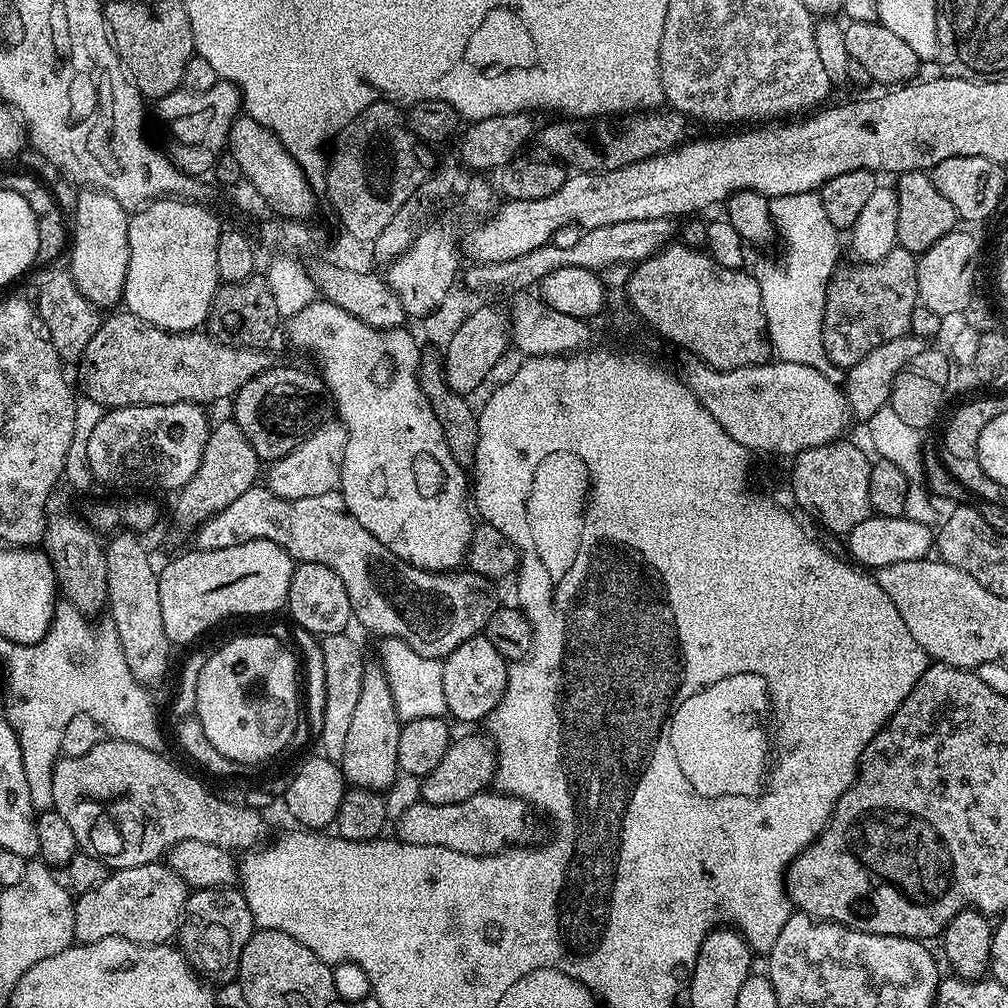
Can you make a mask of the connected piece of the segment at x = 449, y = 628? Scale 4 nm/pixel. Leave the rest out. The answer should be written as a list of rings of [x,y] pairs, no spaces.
[[[257,486],[246,490],[242,498],[230,502],[226,510],[201,524],[195,536],[197,549],[222,550],[226,546],[238,546],[251,540],[269,540],[286,549],[293,561],[318,562],[322,566],[330,566],[330,570],[342,578],[346,594],[350,594],[352,614],[357,625],[360,623],[362,627],[377,632],[380,638],[398,638],[406,642],[410,650],[418,650],[418,654],[426,658],[440,660],[462,642],[481,635],[490,614],[498,607],[497,601],[492,601],[493,585],[486,576],[471,570],[427,572],[410,566],[405,560],[399,560],[393,552],[386,550],[386,546],[382,546],[382,542],[378,542],[378,538],[374,538],[374,534],[370,534],[370,530],[366,530],[366,526],[362,526],[362,522],[354,518],[354,514],[350,514],[339,491],[318,494],[314,498],[287,500],[278,498],[266,486]]]

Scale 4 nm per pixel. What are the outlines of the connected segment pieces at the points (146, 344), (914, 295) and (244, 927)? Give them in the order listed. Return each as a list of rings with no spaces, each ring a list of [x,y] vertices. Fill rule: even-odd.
[[[127,310],[117,311],[109,318],[101,319],[86,354],[80,359],[78,371],[84,383],[83,395],[105,409],[134,408],[137,404],[199,404],[209,406],[215,400],[231,401],[242,386],[246,386],[259,372],[273,367],[264,350],[254,348],[233,348],[221,344],[209,336],[207,331],[167,332]]]
[[[894,247],[885,257],[872,264],[861,263],[860,268],[844,268],[828,281],[828,293],[824,298],[824,352],[837,369],[847,370],[857,364],[870,350],[882,346],[899,336],[909,335],[912,327],[912,311],[918,307],[917,257],[902,247]]]
[[[232,886],[197,888],[184,904],[184,914],[178,929],[178,947],[201,977],[212,982],[235,981],[240,971],[242,950],[253,931],[250,906],[246,906],[243,892]]]

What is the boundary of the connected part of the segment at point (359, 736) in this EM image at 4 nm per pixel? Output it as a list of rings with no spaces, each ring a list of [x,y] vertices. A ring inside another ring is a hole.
[[[379,663],[367,665],[362,674],[362,695],[352,715],[352,724],[346,737],[346,750],[338,762],[344,779],[353,788],[383,793],[398,777],[398,734],[402,721],[390,694],[390,682]]]

